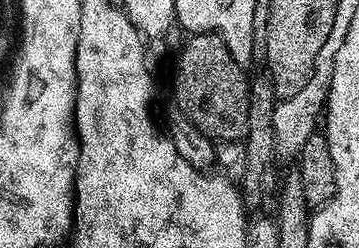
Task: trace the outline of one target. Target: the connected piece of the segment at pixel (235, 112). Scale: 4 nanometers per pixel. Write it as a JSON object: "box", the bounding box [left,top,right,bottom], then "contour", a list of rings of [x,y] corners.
{"box":[172,31,250,141],"contour":[[[209,31],[187,36],[184,48],[176,59],[176,76],[172,87],[176,90],[174,102],[182,113],[213,141],[240,141],[247,133],[247,107],[250,79],[245,68],[230,57],[226,41]]]}

